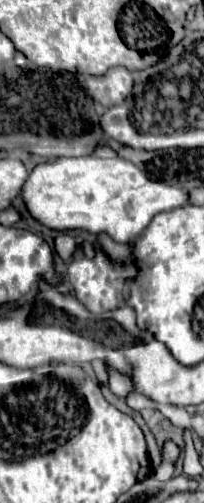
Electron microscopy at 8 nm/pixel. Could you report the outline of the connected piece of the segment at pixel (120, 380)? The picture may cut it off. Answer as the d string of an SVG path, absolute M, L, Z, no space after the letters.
M109 369L109 389L111 389L115 395L125 397L127 393L133 391L133 383L131 383L131 379L129 379L127 375L119 375L117 371Z

